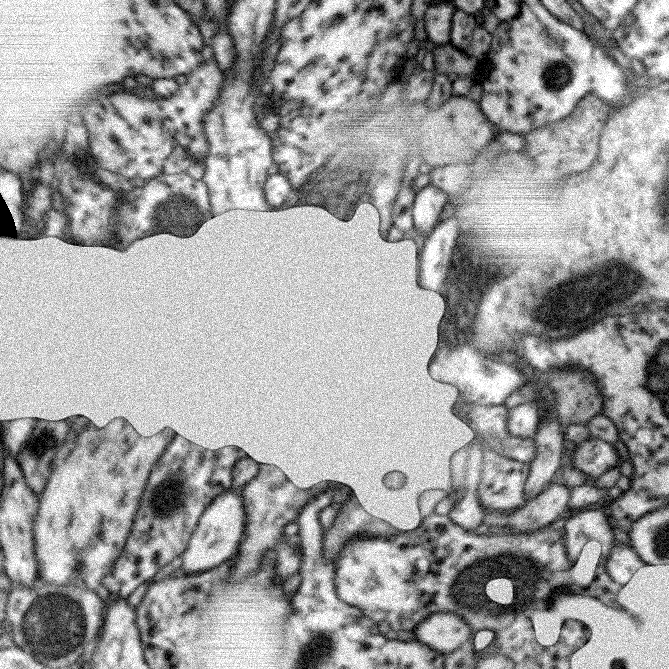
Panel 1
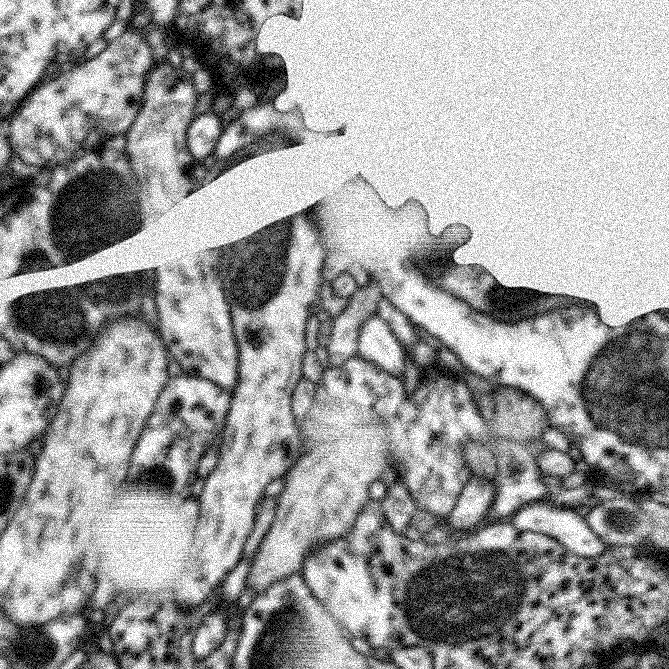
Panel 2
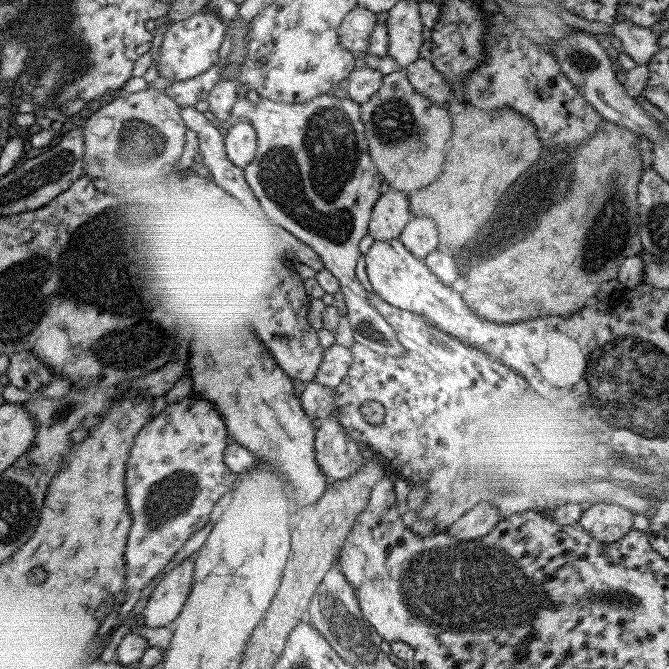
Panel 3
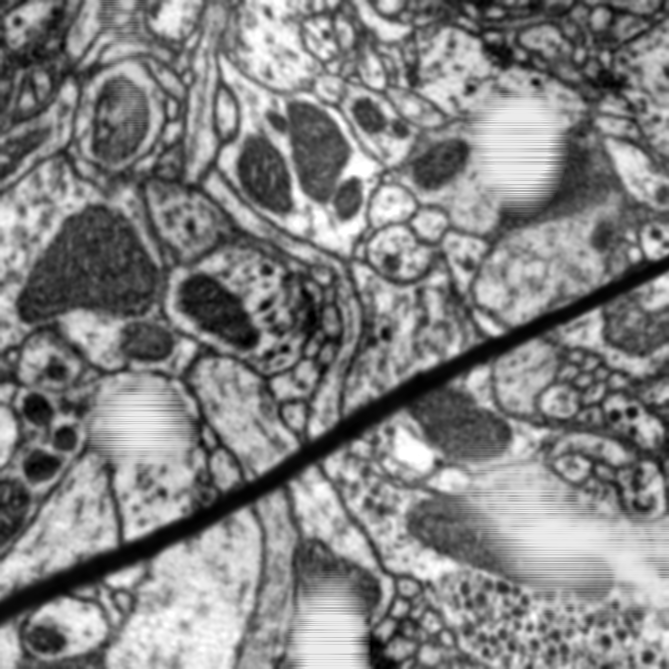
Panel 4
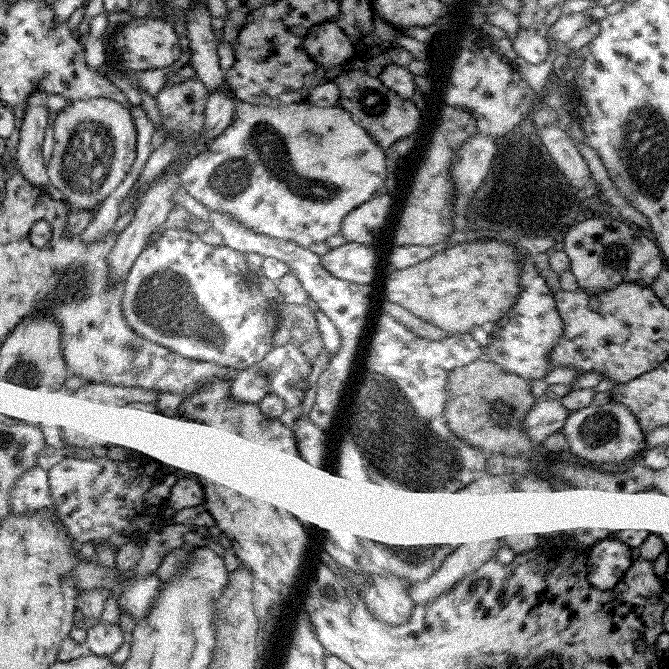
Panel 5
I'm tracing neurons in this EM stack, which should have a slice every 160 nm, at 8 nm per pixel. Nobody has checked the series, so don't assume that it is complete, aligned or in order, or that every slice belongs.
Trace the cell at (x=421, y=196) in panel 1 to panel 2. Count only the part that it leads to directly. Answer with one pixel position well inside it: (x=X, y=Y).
(x=662, y=418)

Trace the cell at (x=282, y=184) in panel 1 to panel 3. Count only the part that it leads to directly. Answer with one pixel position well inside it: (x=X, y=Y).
(x=242, y=148)

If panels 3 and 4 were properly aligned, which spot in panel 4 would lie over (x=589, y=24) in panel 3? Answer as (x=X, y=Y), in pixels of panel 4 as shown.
(x=557, y=22)

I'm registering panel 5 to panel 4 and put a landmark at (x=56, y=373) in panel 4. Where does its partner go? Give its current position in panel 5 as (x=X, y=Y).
(x=21, y=381)

